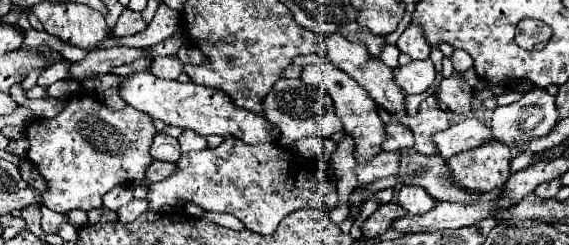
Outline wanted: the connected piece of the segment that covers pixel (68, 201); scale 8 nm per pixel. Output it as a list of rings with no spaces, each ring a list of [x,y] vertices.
[[[90,96],[72,98],[68,106],[52,120],[36,120],[28,126],[28,158],[38,168],[40,176],[46,180],[46,192],[40,194],[42,204],[54,212],[68,212],[68,210],[92,210],[102,204],[102,196],[110,192],[114,186],[122,184],[134,184],[144,180],[144,172],[152,164],[150,146],[152,138],[156,136],[156,128],[152,124],[152,118],[140,110],[134,110],[132,106],[126,106],[122,110],[110,110],[100,100]]]

